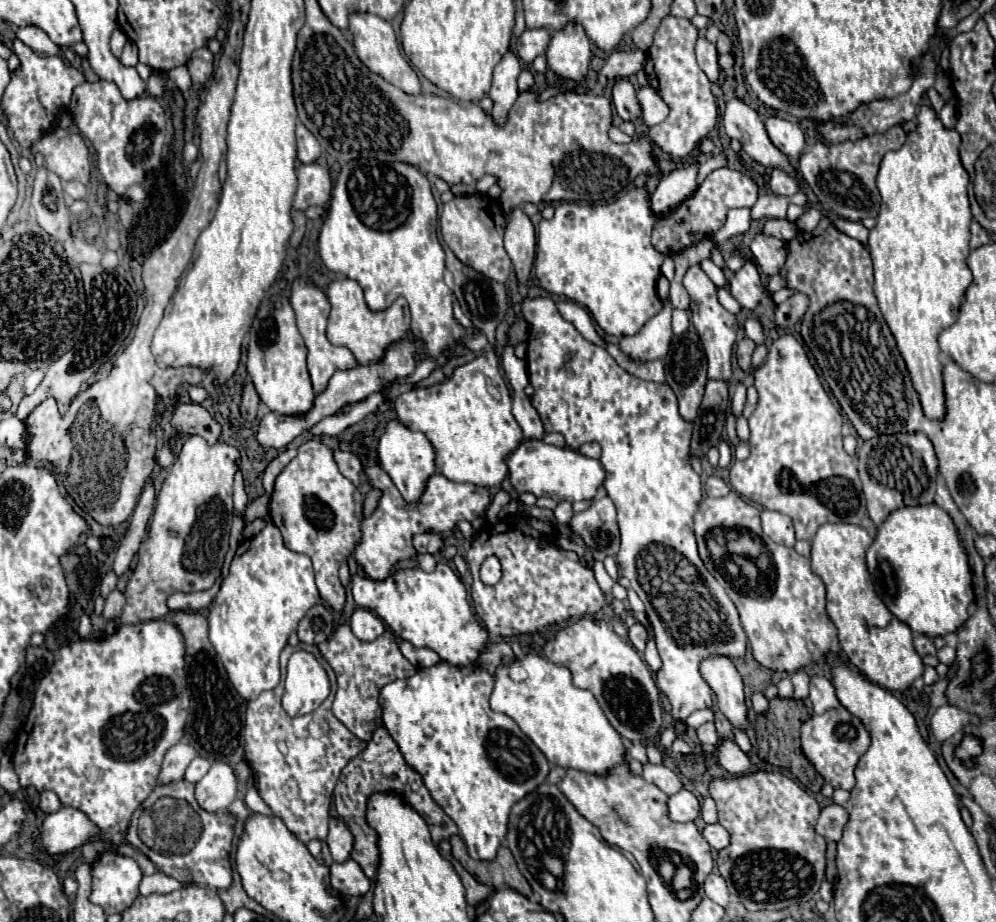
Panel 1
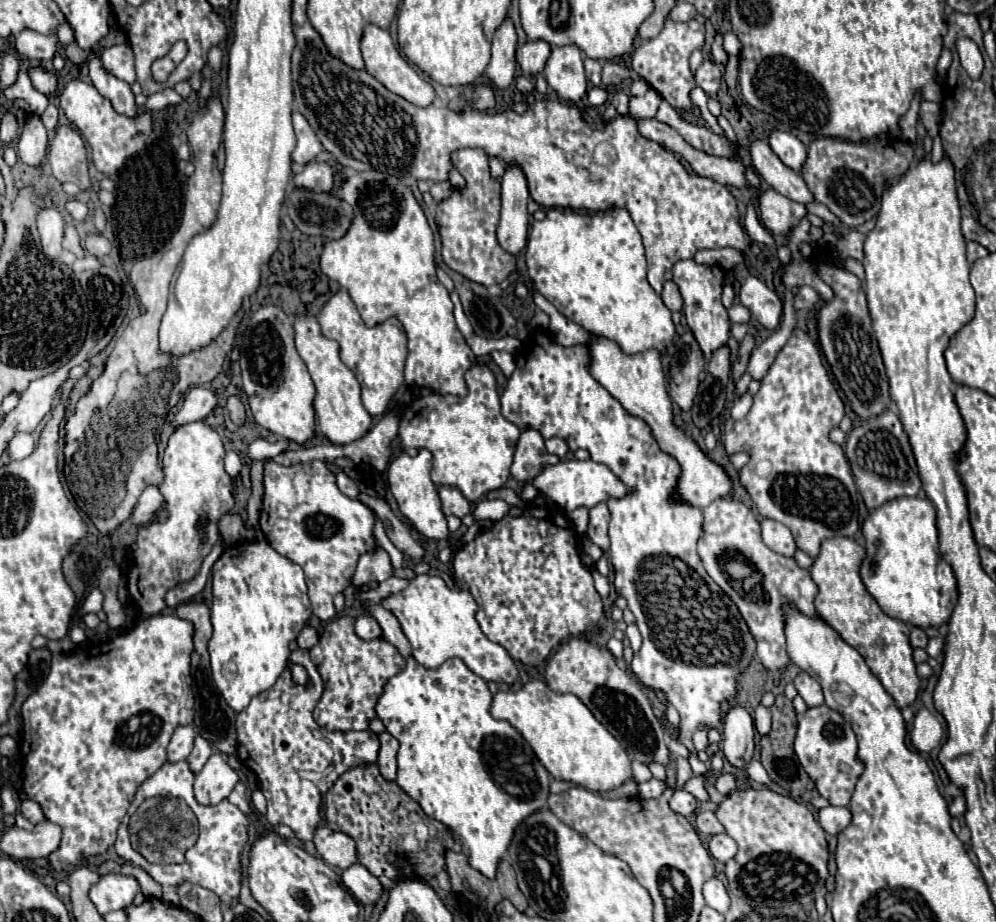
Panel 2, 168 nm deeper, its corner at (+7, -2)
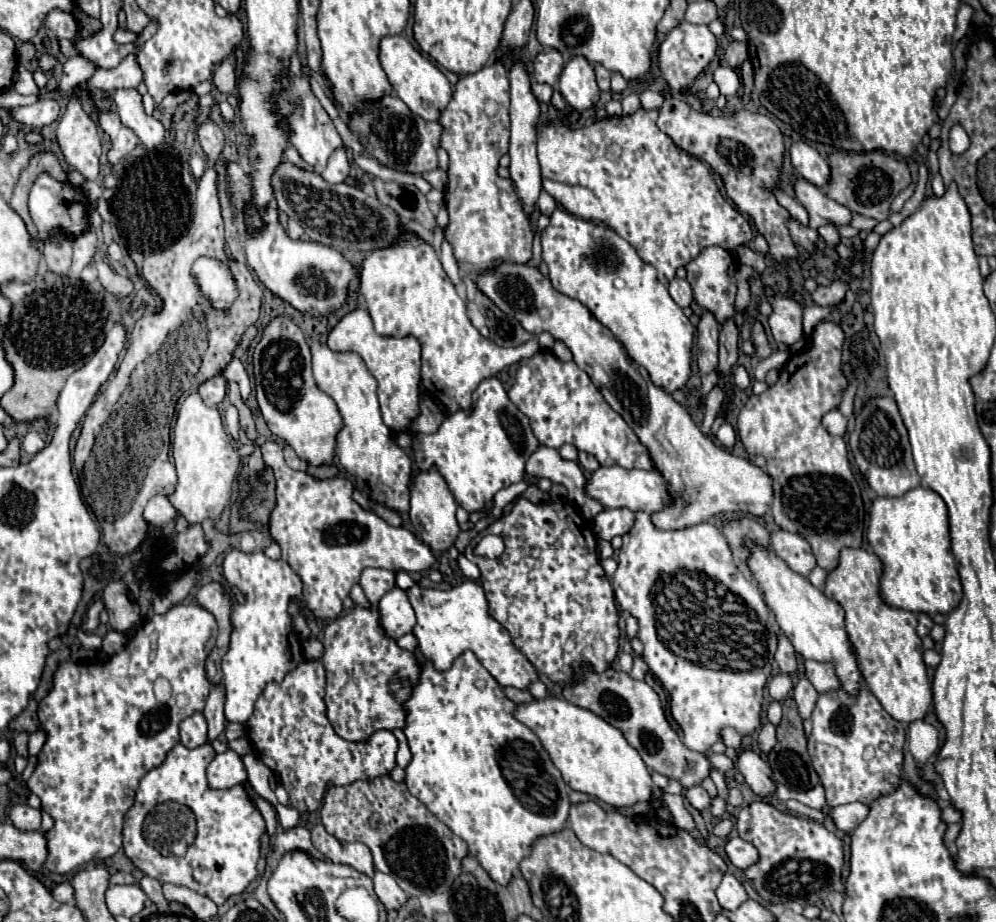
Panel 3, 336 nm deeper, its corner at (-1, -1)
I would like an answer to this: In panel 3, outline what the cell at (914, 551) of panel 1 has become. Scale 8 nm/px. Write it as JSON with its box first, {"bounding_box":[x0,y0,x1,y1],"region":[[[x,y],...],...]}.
{"bounding_box":[867,488,961,614],"region":[[[913,488],[897,498],[875,498],[869,510],[867,540],[883,562],[881,596],[893,608],[947,614],[961,602],[961,580],[951,554],[949,516],[943,498],[929,488]]]}

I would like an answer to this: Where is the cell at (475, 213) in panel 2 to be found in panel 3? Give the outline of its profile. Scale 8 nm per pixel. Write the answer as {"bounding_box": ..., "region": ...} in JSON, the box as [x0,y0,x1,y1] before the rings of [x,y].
{"bounding_box":[439,60,533,276],"region":[[[497,60],[495,64],[491,66],[483,66],[479,72],[473,72],[473,74],[467,74],[467,76],[461,76],[459,82],[455,84],[455,90],[453,90],[453,98],[451,102],[447,104],[447,108],[441,112],[439,116],[439,124],[443,126],[443,132],[441,132],[441,148],[447,150],[449,154],[449,170],[447,170],[447,176],[449,176],[449,182],[447,182],[447,188],[445,188],[445,208],[449,212],[449,224],[445,228],[445,240],[453,246],[453,254],[457,258],[457,264],[461,270],[469,272],[471,276],[477,276],[481,270],[487,270],[499,262],[515,262],[515,264],[525,264],[531,260],[531,240],[533,240],[533,232],[531,232],[531,224],[529,224],[529,216],[525,214],[523,210],[523,204],[521,204],[521,198],[517,196],[515,192],[515,186],[509,178],[501,178],[497,174],[497,168],[499,168],[499,158],[503,154],[507,154],[507,146],[509,146],[509,74],[507,74],[507,68],[503,64],[503,60]]]}

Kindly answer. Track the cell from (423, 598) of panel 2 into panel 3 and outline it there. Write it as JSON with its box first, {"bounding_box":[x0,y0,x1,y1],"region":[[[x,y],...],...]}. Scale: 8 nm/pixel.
{"bounding_box":[407,580,539,690],"region":[[[467,580],[451,590],[433,590],[433,588],[425,590],[421,586],[413,586],[407,592],[407,596],[417,616],[413,634],[419,642],[419,652],[437,670],[441,672],[449,670],[451,664],[465,650],[471,650],[501,686],[513,686],[519,690],[527,690],[529,684],[539,680],[535,666],[513,644],[509,632],[495,618],[489,616],[487,598],[479,582]]]}

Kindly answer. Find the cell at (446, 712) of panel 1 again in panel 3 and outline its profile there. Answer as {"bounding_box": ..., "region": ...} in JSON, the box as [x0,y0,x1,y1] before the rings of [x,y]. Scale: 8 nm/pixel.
{"bounding_box":[403,652,571,886],"region":[[[473,652],[461,654],[461,656],[453,662],[451,670],[445,670],[445,672],[439,672],[439,670],[435,670],[435,668],[431,666],[431,662],[425,662],[425,664],[423,664],[423,670],[421,670],[421,682],[413,688],[413,698],[409,698],[409,702],[405,702],[407,726],[405,726],[403,732],[405,732],[405,736],[407,736],[407,740],[409,740],[409,748],[411,748],[411,752],[413,752],[413,760],[411,760],[411,764],[405,768],[405,772],[407,772],[405,784],[407,784],[409,792],[411,792],[415,798],[419,798],[443,824],[447,824],[455,836],[459,836],[459,838],[463,838],[463,840],[467,842],[467,846],[469,846],[469,856],[477,858],[477,860],[481,862],[481,866],[487,870],[487,874],[489,874],[497,884],[501,884],[501,886],[507,886],[507,884],[509,884],[509,880],[513,878],[513,872],[519,868],[521,860],[523,860],[525,856],[529,856],[531,846],[533,846],[533,842],[535,842],[539,836],[547,836],[547,834],[561,832],[561,830],[567,826],[565,822],[567,822],[567,818],[569,818],[569,806],[571,806],[571,802],[569,802],[569,792],[567,792],[569,788],[567,788],[567,784],[565,784],[565,780],[563,780],[563,776],[561,776],[561,772],[559,772],[559,770],[555,768],[555,764],[551,762],[547,750],[543,748],[543,744],[539,742],[539,738],[535,736],[535,732],[533,732],[531,728],[527,728],[525,724],[521,724],[521,722],[513,716],[515,708],[517,708],[517,704],[511,702],[511,700],[505,696],[501,684],[481,666],[481,662],[475,658]]]}

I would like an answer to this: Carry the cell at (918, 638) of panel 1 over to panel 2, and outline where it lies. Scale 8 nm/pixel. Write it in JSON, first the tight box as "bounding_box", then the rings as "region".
{"bounding_box":[909,627,927,649],"region":[[[913,627],[913,629],[911,629],[909,641],[911,641],[911,647],[913,647],[913,649],[917,649],[917,647],[925,649],[925,647],[927,647],[927,635],[925,635],[925,631],[919,629],[919,627]]]}

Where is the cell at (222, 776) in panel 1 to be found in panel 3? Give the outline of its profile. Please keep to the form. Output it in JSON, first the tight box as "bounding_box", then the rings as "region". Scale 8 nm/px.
{"bounding_box":[207,750,247,788],"region":[[[233,750],[217,754],[207,766],[207,780],[211,788],[231,788],[235,784],[243,784],[247,780],[247,772],[241,756]]]}

